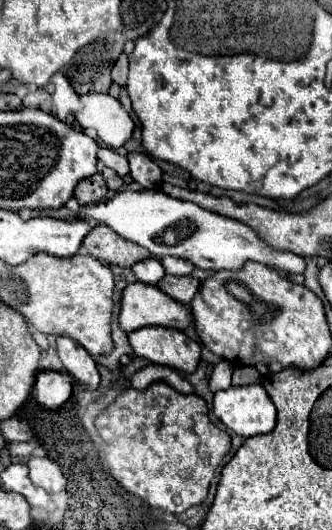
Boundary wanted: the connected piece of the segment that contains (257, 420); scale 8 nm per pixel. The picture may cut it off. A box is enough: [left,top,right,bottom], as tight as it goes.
[213,383,275,439]

